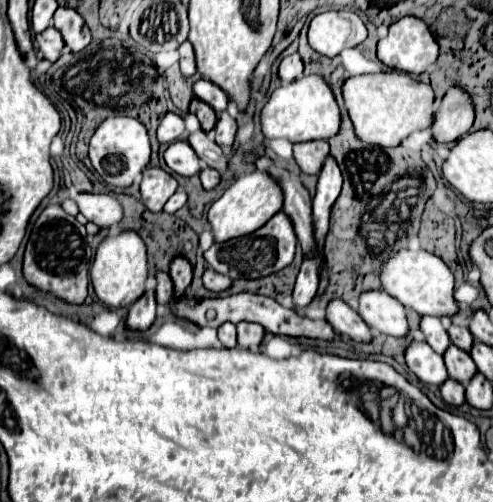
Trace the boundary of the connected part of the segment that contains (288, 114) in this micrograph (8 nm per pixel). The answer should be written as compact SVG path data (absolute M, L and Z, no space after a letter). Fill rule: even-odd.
M318 75L298 77L296 81L278 87L260 111L262 135L266 141L288 139L290 143L306 143L314 139L328 139L340 127L340 109L326 81Z

